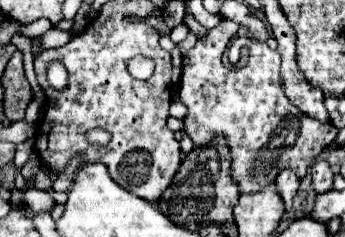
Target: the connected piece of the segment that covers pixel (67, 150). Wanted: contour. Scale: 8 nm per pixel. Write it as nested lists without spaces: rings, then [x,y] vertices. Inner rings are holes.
[[[106,19],[104,23],[90,23],[82,33],[74,35],[66,45],[58,49],[44,49],[34,57],[36,79],[44,89],[50,105],[46,105],[44,119],[36,131],[36,153],[52,169],[62,171],[68,159],[76,153],[84,155],[86,161],[104,161],[110,177],[130,193],[158,201],[164,187],[172,181],[180,167],[180,145],[174,133],[166,127],[170,107],[170,77],[172,61],[166,51],[158,45],[160,35],[144,21]],[[136,55],[150,57],[156,67],[150,79],[140,81],[128,73],[128,61]],[[60,59],[68,71],[68,89],[62,93],[46,85],[46,61]],[[90,129],[104,129],[112,135],[106,145],[90,145],[86,133]],[[138,153],[138,155],[128,155]],[[142,155],[150,157],[142,157]]]

